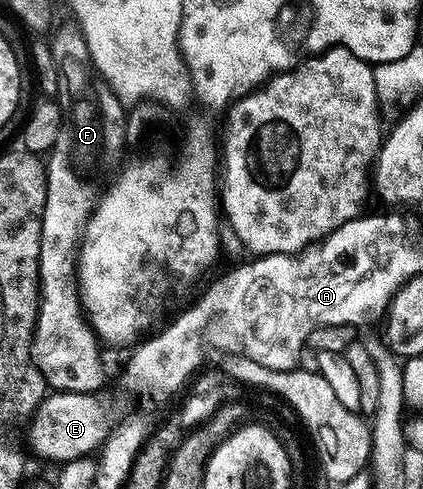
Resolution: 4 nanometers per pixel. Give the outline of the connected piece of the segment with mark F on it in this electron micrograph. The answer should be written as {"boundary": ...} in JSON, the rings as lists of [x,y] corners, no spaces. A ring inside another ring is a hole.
{"boundary":[[[78,27],[63,28],[49,43],[53,54],[53,62],[59,69],[59,88],[57,103],[63,112],[61,134],[46,157],[47,193],[45,194],[45,210],[41,222],[41,254],[39,255],[39,317],[35,323],[35,336],[31,339],[31,360],[41,370],[48,389],[56,392],[89,392],[100,391],[99,387],[107,380],[107,372],[103,369],[103,356],[99,353],[101,341],[96,336],[86,315],[81,309],[73,273],[77,268],[77,247],[84,225],[95,208],[97,197],[101,192],[99,179],[103,172],[120,163],[123,140],[128,139],[125,106],[113,94],[113,90],[104,82],[102,76],[95,71],[91,63],[91,55],[83,33]]]}

